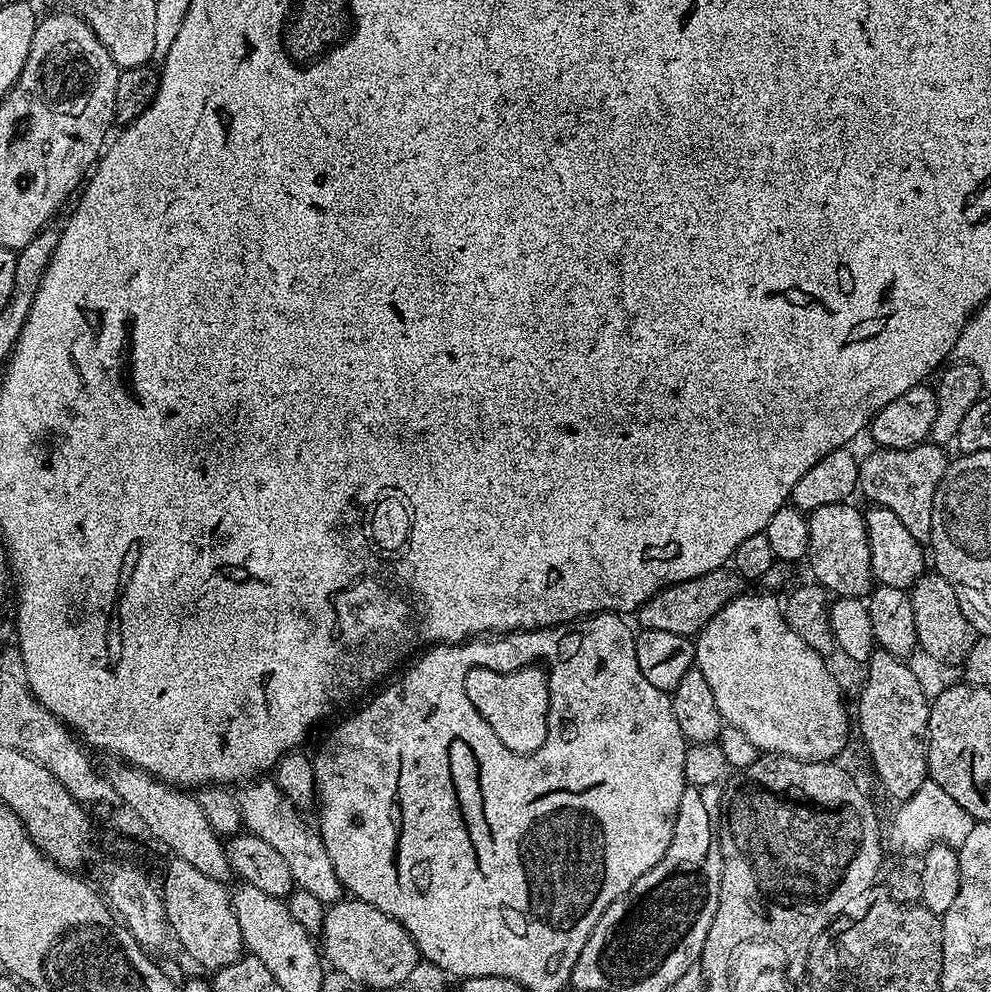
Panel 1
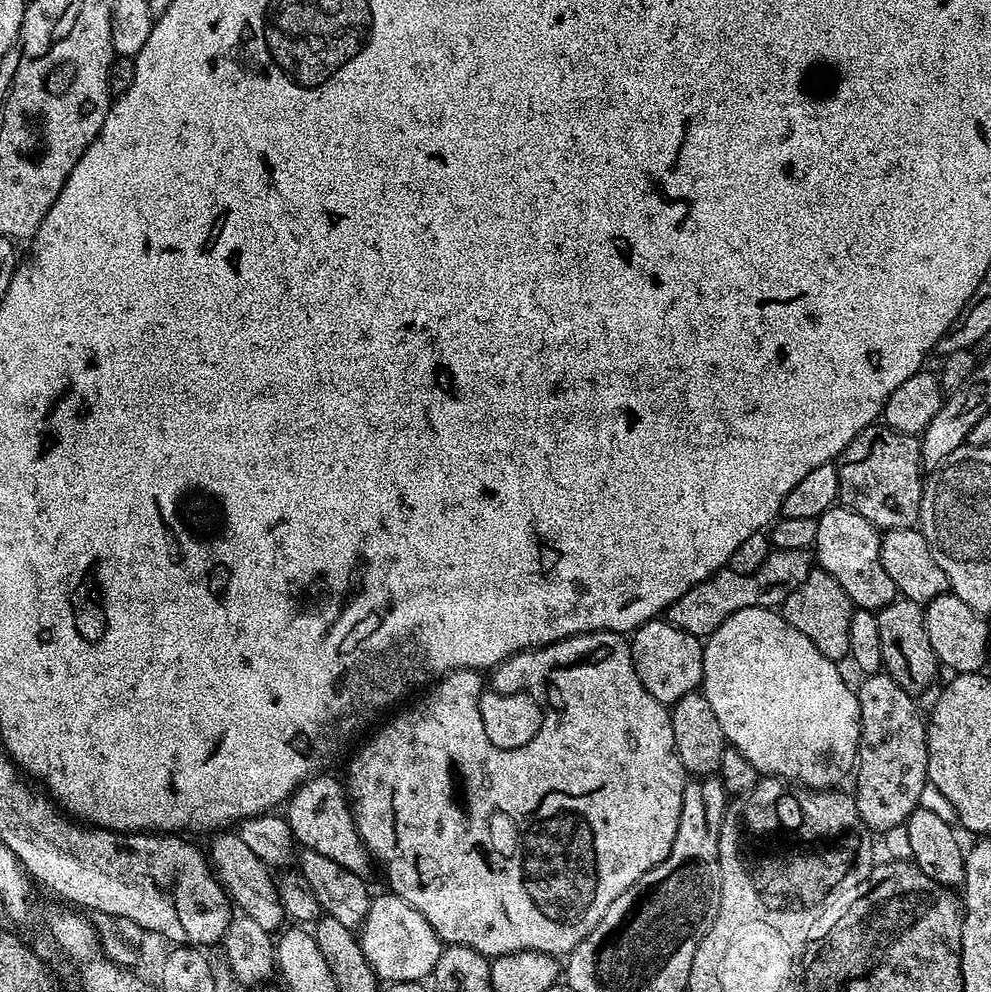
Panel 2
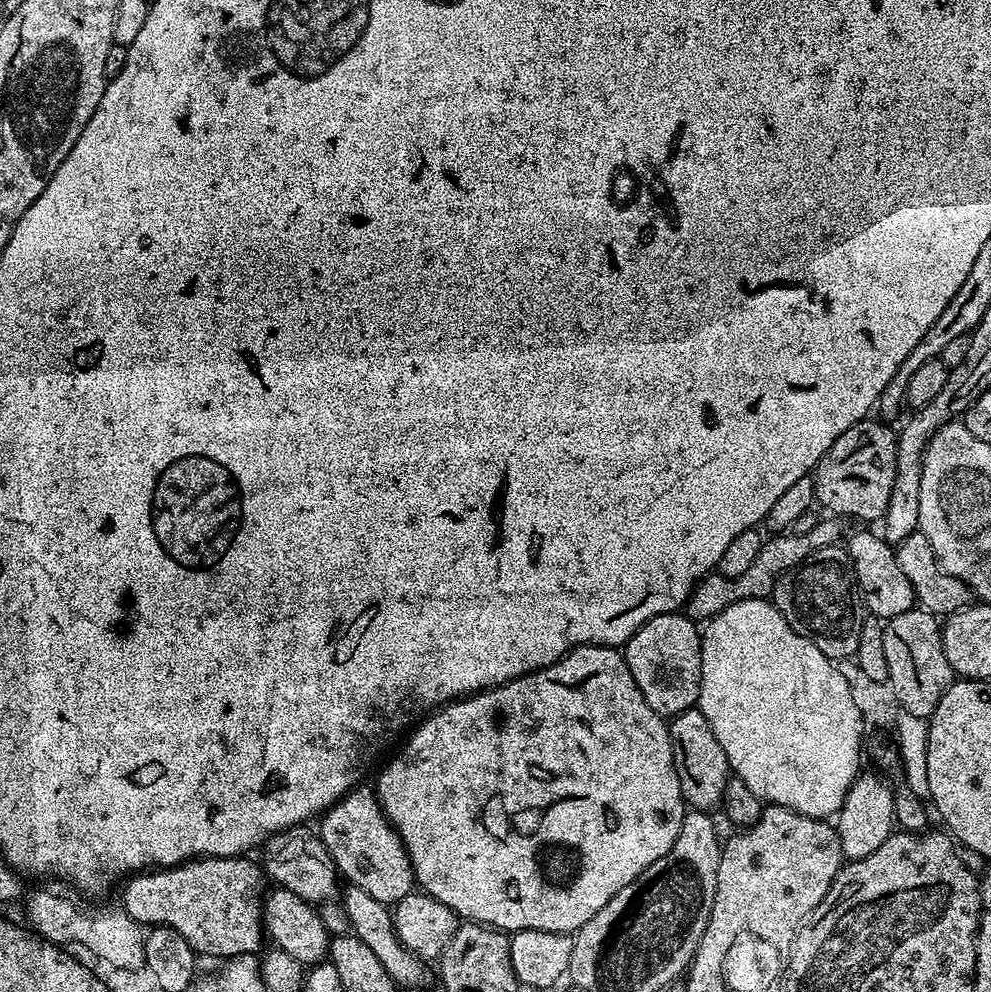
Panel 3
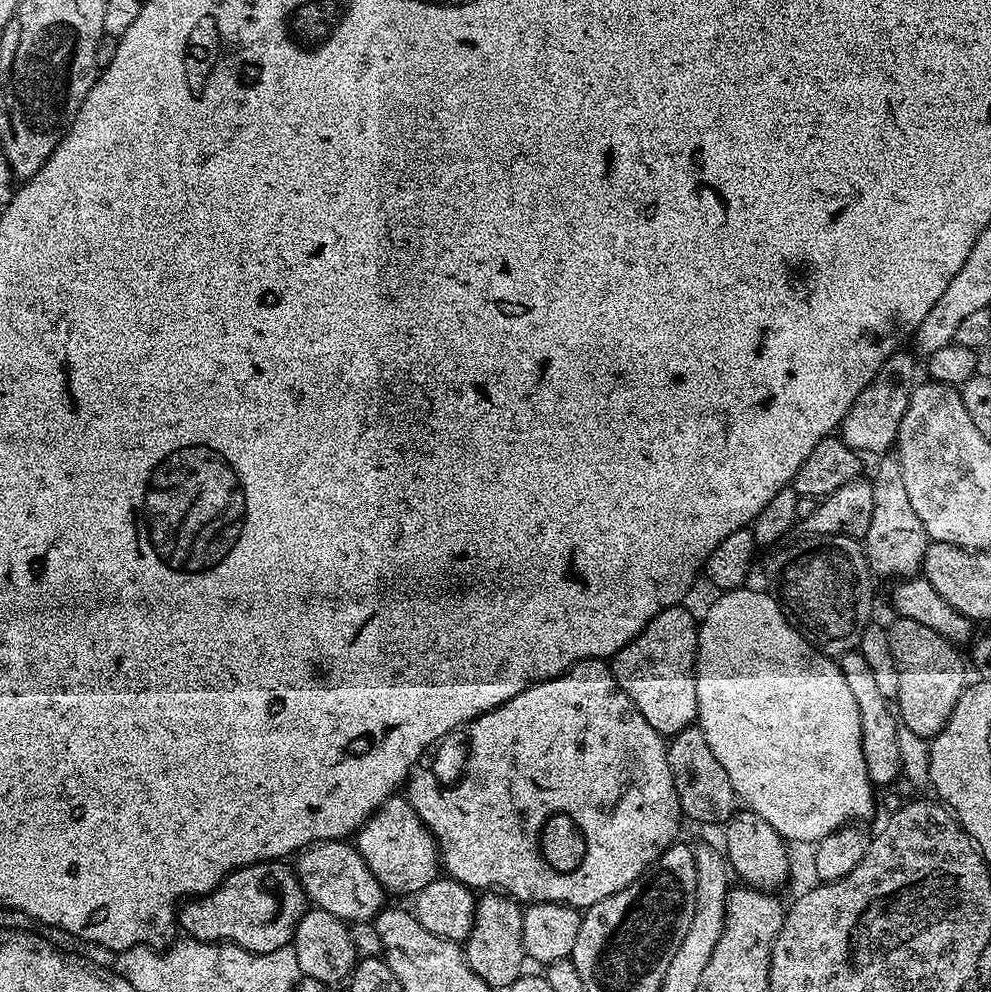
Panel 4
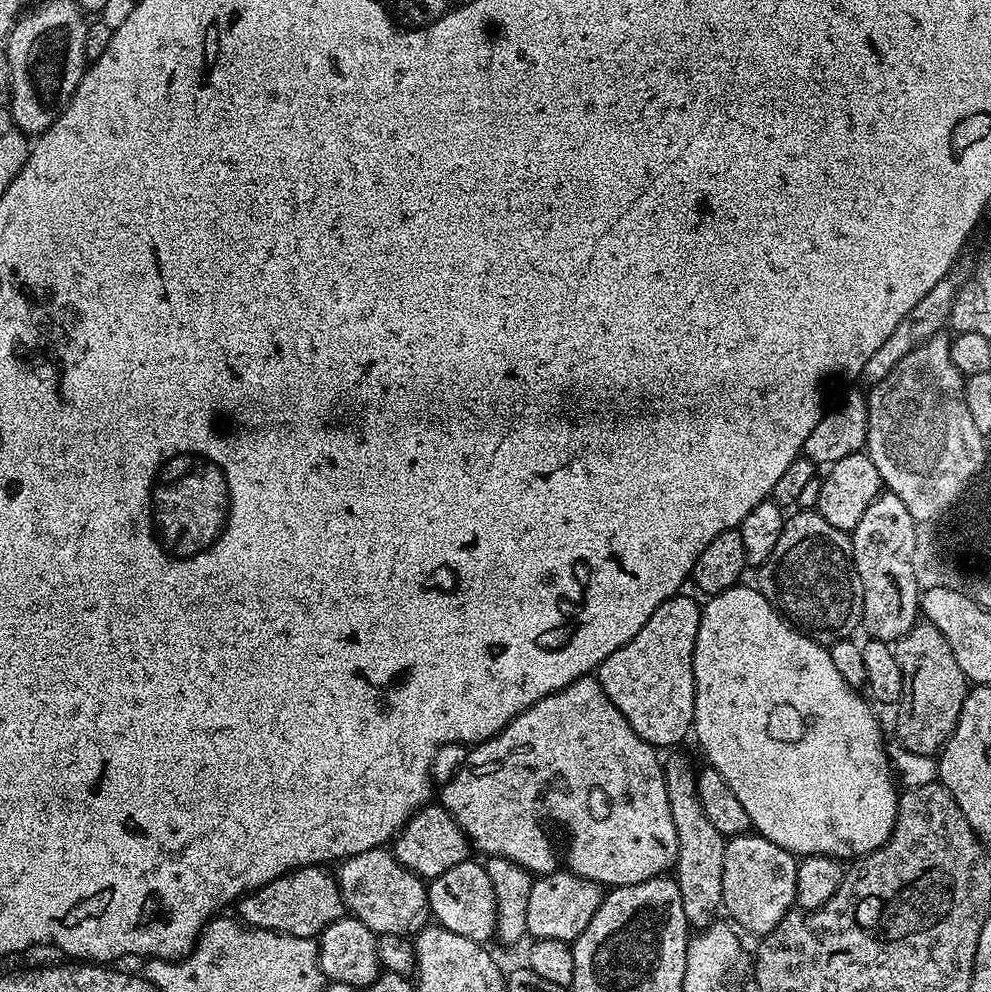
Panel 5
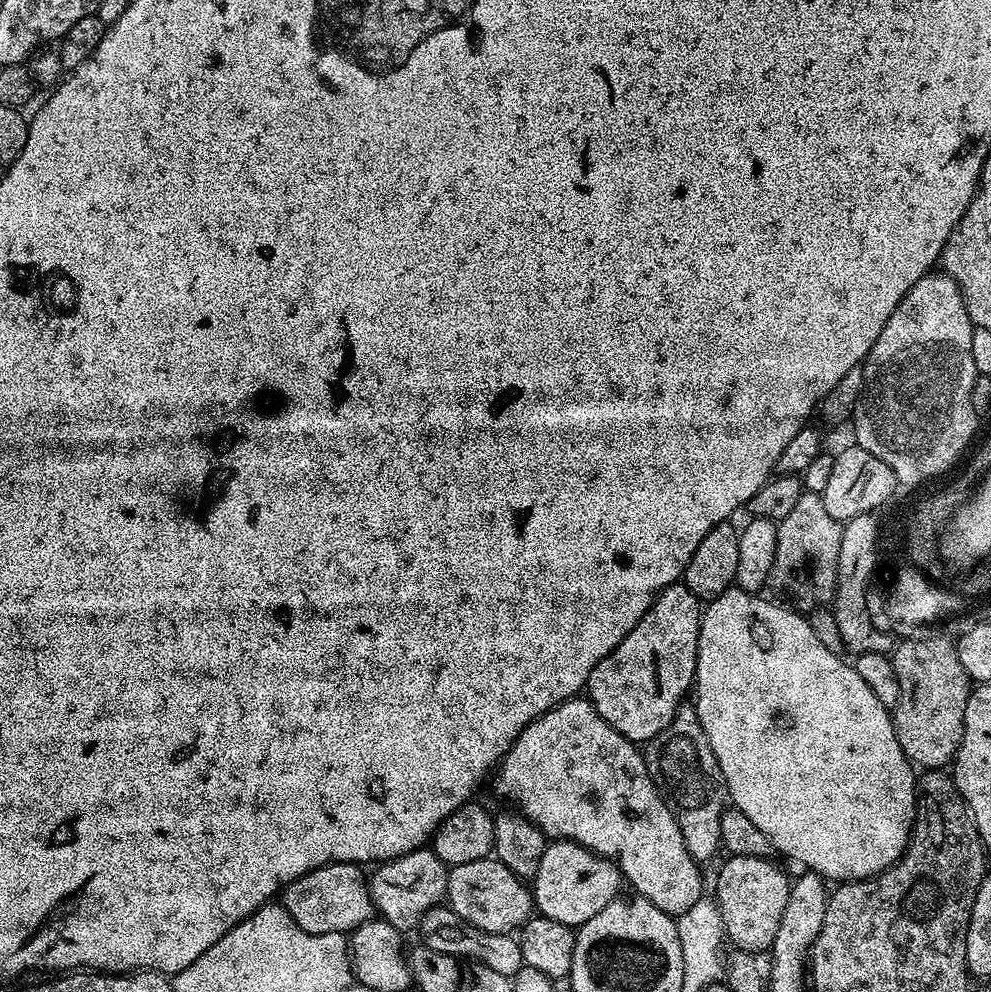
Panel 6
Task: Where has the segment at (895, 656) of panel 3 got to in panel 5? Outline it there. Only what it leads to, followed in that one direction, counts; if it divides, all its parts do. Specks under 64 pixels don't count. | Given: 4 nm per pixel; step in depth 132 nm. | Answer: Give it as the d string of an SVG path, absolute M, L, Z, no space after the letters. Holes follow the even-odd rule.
M918 622L905 634L895 641L894 651L898 658L898 666L902 666L904 675L904 696L900 699L896 712L896 732L898 742L906 746L906 750L914 750L914 754L936 756L944 747L944 743L952 737L958 718L962 714L964 699L970 691L970 681L962 674L958 661L950 650L950 642L935 626L927 622Z

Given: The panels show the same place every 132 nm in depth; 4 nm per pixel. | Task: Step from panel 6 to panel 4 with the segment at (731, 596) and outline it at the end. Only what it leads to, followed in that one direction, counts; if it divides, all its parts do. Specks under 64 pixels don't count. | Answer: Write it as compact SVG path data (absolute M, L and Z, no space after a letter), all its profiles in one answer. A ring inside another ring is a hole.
M741 586L725 591L708 608L704 620L699 621L698 635L696 637L696 693L698 694L698 727L702 734L706 734L706 743L718 758L722 770L730 777L730 786L734 786L737 801L747 811L754 814L762 814L774 830L784 837L785 841L801 840L802 843L811 845L822 838L826 838L831 832L839 828L851 825L853 822L864 822L868 815L876 808L876 800L872 797L874 785L867 774L866 761L862 754L862 726L859 722L858 705L846 686L839 663L833 657L819 652L812 641L788 619L782 611L776 597L767 591L755 592L749 586Z

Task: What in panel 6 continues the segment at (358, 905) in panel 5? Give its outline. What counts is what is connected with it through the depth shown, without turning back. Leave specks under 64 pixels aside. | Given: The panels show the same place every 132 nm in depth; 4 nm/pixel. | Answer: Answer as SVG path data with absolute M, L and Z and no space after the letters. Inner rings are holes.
M431 847L416 848L410 854L385 860L377 868L380 869L370 876L372 903L379 919L390 922L390 926L415 929L420 919L447 897L449 865L442 863Z

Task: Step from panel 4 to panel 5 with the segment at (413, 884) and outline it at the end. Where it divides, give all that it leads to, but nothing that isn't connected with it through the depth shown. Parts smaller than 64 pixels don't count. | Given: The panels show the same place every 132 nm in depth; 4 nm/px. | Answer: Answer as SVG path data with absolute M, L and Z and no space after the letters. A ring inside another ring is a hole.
M432 802L423 808L419 808L413 816L404 823L404 829L397 832L394 837L394 855L396 860L415 872L421 880L430 882L446 870L458 866L469 859L470 845L468 835L460 829L458 822L439 803Z

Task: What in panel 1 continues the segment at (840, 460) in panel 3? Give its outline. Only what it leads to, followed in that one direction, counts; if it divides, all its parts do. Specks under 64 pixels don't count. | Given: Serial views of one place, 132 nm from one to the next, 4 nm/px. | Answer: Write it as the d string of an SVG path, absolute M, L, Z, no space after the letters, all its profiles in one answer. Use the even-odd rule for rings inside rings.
M925 442L916 444L912 448L882 448L877 447L876 452L869 454L865 460L859 461L860 483L858 485L859 495L864 495L866 499L877 508L890 510L914 534L914 538L921 542L930 541L930 522L932 521L932 507L934 506L934 494L942 474L948 469L949 457L944 457L945 449L941 445Z

